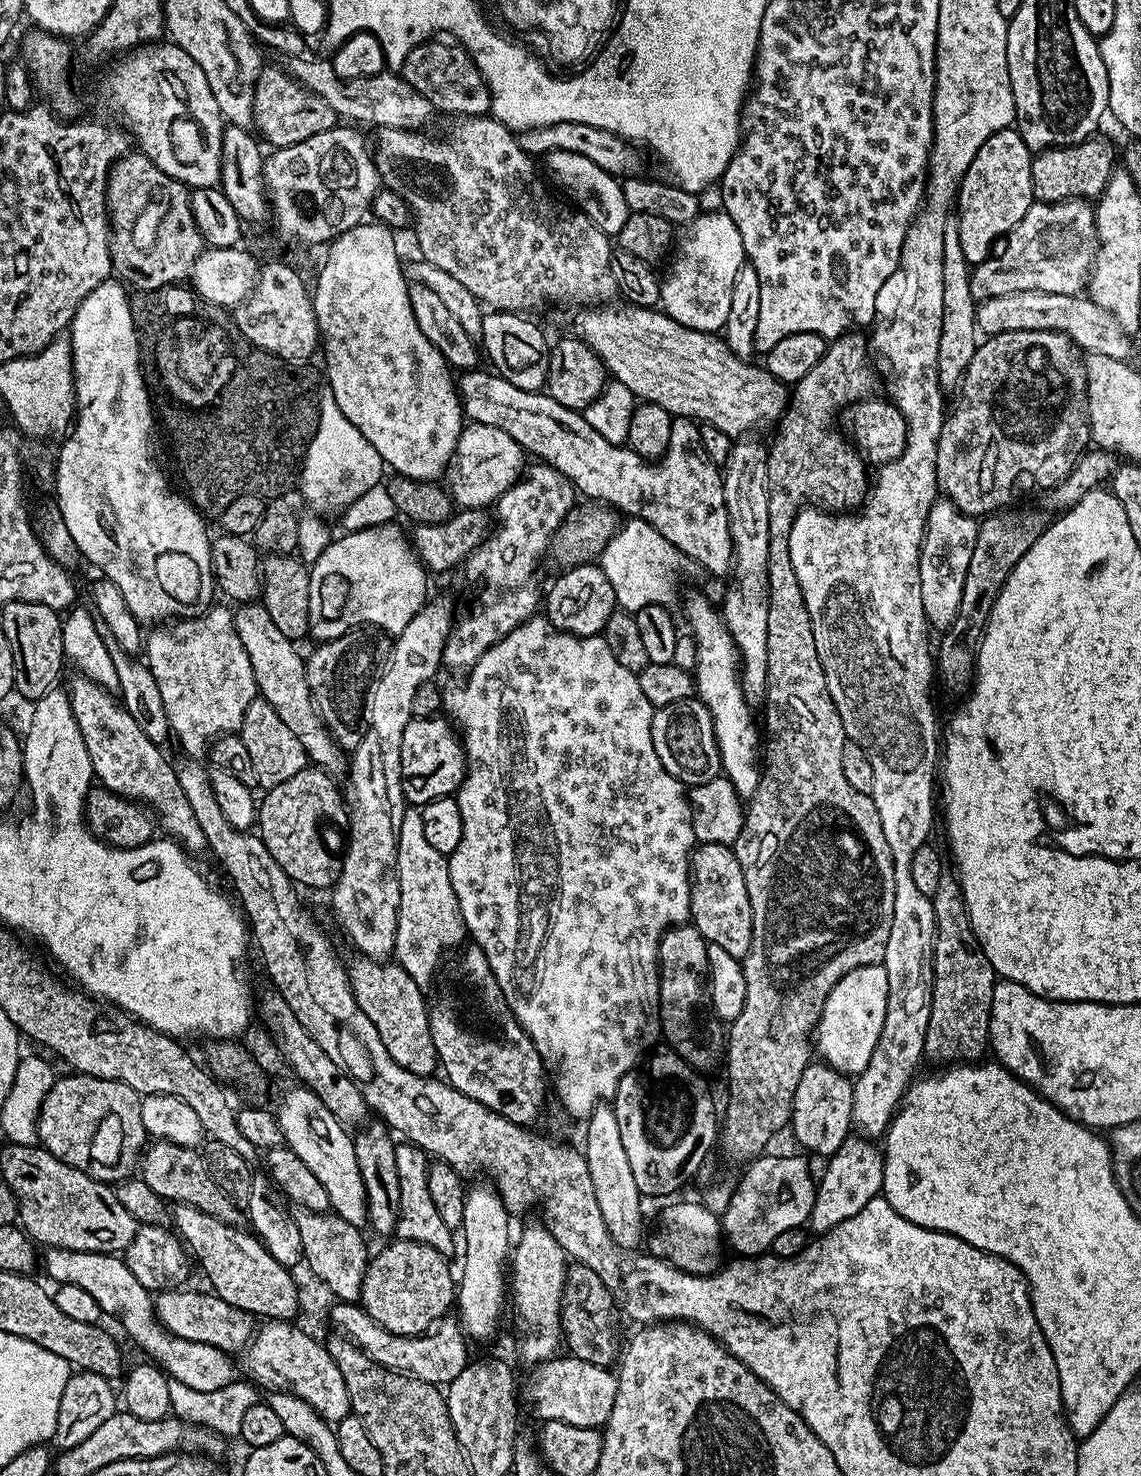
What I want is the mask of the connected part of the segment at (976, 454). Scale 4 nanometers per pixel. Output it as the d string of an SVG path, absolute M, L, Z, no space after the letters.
M1018 330L1017 332L1003 332L997 336L989 336L983 342L977 343L976 353L966 366L964 377L961 378L958 391L955 393L956 401L951 401L950 411L944 417L942 434L938 442L938 458L936 459L936 487L958 510L967 516L983 518L997 510L1003 509L1000 502L1000 492L1004 492L1004 484L1020 472L1020 468L1032 468L1036 460L1044 460L1048 452L1056 452L1056 448L1064 448L1068 444L1068 432L1076 433L1076 428L1081 428L1086 423L1088 415L1088 379L1084 365L1085 353L1069 336L1062 332L1050 330Z

